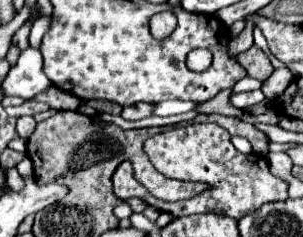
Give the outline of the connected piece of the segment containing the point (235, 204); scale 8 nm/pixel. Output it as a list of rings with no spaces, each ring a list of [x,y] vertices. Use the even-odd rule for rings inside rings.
[[[191,123],[185,127],[177,127],[171,131],[163,131],[151,139],[145,141],[145,153],[149,155],[149,161],[153,167],[171,179],[181,181],[203,181],[209,183],[211,189],[205,193],[189,199],[189,201],[177,201],[167,203],[157,197],[153,197],[133,175],[131,163],[121,163],[113,175],[113,189],[119,199],[139,197],[145,199],[149,205],[157,207],[159,211],[173,213],[175,217],[193,215],[193,213],[225,213],[233,219],[241,219],[253,211],[257,211],[261,205],[271,201],[285,201],[287,195],[287,183],[279,177],[275,177],[269,171],[269,163],[265,157],[255,153],[239,153],[231,141],[229,133],[219,127],[217,123]]]

